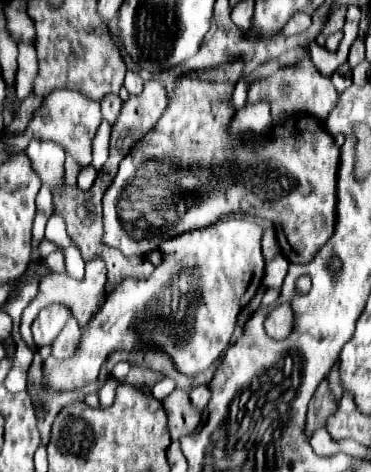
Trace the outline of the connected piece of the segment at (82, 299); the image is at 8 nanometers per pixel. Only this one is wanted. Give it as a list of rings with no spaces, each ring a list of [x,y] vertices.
[[[97,260],[99,266],[89,266],[89,268],[87,266],[87,268],[85,268],[84,277],[81,280],[68,277],[66,273],[53,273],[49,275],[49,277],[43,277],[43,279],[39,281],[39,293],[37,293],[37,297],[25,307],[23,317],[21,317],[21,325],[19,325],[21,339],[27,343],[27,347],[29,347],[31,351],[35,351],[35,341],[33,341],[33,335],[27,333],[27,329],[31,327],[31,323],[33,323],[33,319],[37,317],[37,313],[41,311],[41,307],[47,307],[47,305],[51,305],[51,303],[63,303],[63,305],[67,305],[67,307],[73,311],[73,317],[75,317],[81,325],[85,325],[85,323],[89,321],[91,313],[95,313],[95,309],[99,309],[99,305],[105,303],[107,299],[105,291],[106,276],[103,275],[106,274],[106,270],[101,270],[100,263],[102,263],[102,261]]]

